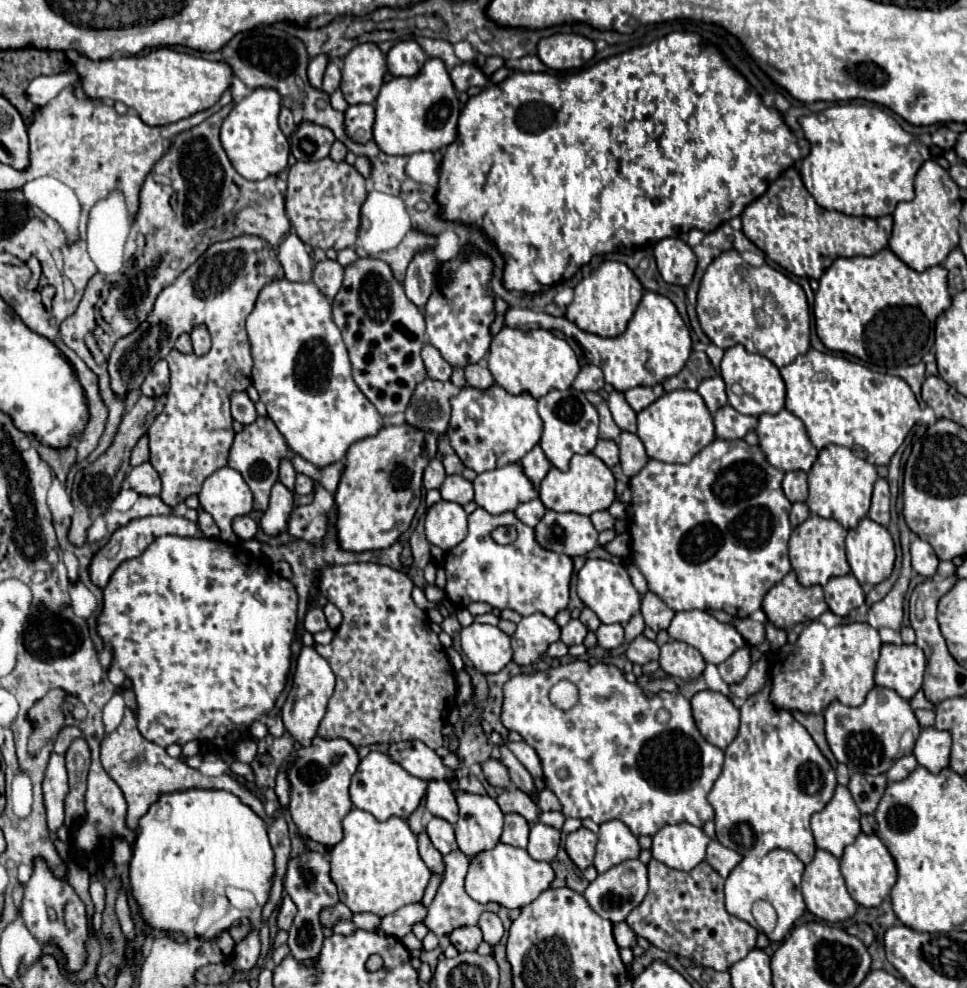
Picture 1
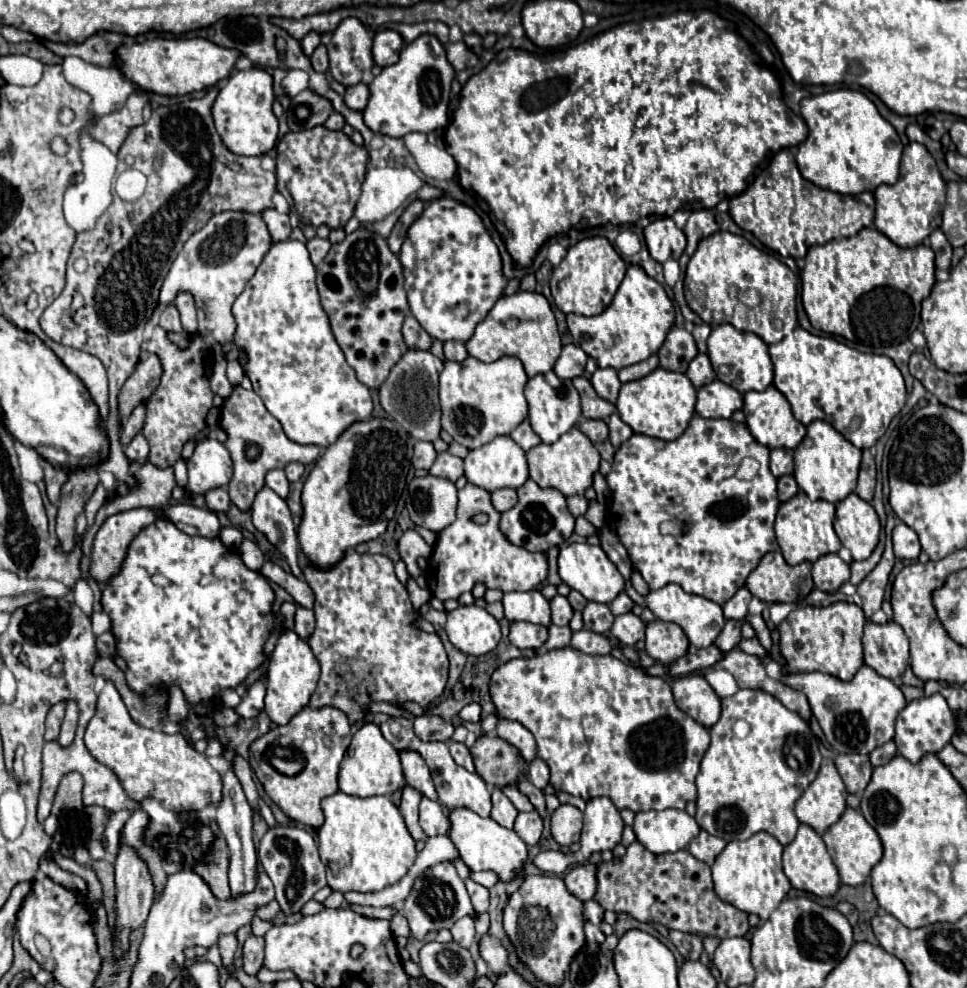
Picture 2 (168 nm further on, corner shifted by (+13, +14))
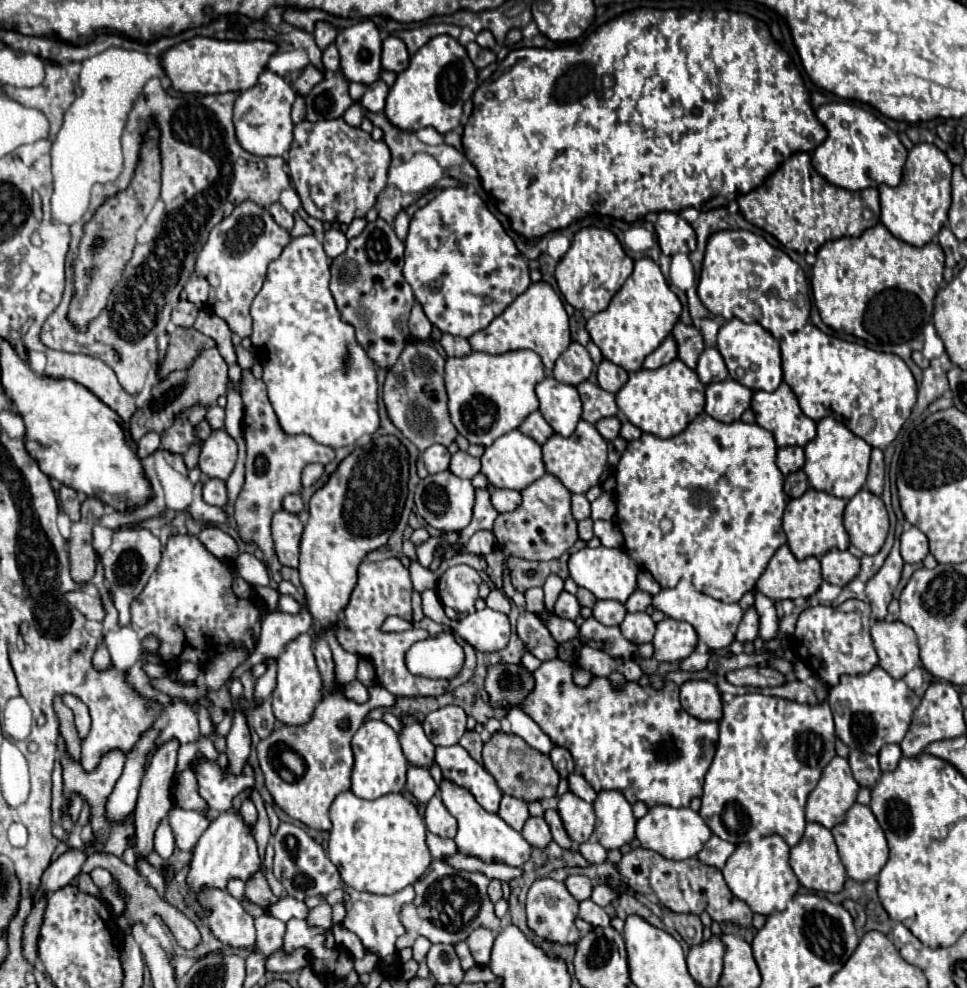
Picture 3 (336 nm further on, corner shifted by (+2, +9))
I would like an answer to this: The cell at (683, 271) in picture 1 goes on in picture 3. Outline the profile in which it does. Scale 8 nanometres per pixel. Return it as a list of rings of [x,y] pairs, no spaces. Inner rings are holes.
[[[658,213],[656,235],[662,253],[668,257],[674,257],[674,253],[690,255],[696,249],[696,233],[678,213]]]

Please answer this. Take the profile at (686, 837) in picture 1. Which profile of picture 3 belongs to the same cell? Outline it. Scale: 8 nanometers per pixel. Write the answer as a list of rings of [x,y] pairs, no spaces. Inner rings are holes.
[[[656,805],[656,807],[648,809],[646,817],[638,819],[638,823],[636,823],[636,837],[640,839],[642,847],[652,849],[666,859],[678,859],[678,861],[696,857],[696,853],[710,839],[710,835],[712,835],[710,827],[690,807],[674,809],[674,807],[668,807],[668,805]]]

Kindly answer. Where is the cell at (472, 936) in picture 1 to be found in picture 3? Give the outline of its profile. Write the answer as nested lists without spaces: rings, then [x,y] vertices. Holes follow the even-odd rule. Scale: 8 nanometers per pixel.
[[[474,929],[474,933],[470,933],[466,943],[472,951],[474,961],[484,967],[490,961],[490,949],[494,943],[494,933],[490,929]]]

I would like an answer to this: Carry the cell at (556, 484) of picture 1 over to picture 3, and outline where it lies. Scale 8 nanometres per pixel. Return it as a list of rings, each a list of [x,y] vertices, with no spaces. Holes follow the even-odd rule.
[[[580,421],[574,433],[576,435],[568,437],[568,439],[554,433],[542,445],[542,461],[544,461],[546,471],[550,475],[558,477],[558,481],[562,481],[562,485],[570,493],[586,493],[590,487],[600,483],[600,477],[604,473],[604,467],[606,467],[606,441],[596,431],[596,427],[588,421]]]

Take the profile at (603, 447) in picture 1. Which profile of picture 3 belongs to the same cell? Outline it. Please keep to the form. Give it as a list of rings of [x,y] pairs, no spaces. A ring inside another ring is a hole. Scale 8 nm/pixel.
[[[606,417],[606,419],[596,423],[596,429],[606,441],[614,441],[620,433],[620,419],[618,417]]]

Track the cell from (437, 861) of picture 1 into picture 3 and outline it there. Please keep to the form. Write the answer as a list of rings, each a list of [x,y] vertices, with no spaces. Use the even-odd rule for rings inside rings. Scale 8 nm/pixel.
[[[408,767],[408,783],[406,783],[406,789],[420,803],[430,801],[438,793],[438,787],[436,787],[430,771],[428,769],[420,769],[420,767]]]

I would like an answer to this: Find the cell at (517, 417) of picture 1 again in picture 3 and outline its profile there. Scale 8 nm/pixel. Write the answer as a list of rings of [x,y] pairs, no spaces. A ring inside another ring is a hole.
[[[508,351],[504,355],[470,353],[466,357],[446,359],[448,411],[460,435],[470,443],[490,447],[500,435],[514,431],[538,409],[534,387],[546,377],[544,365],[534,351]]]

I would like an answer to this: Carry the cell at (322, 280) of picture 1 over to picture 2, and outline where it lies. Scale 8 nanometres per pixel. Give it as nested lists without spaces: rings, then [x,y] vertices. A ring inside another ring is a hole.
[[[315,236],[313,240],[307,242],[307,248],[309,248],[309,254],[311,254],[311,262],[317,266],[317,264],[327,256],[327,252],[329,252],[329,248],[331,248],[331,242],[329,242],[327,238]]]

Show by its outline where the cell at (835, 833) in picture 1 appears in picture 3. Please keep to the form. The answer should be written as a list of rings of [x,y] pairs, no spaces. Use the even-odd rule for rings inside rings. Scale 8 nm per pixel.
[[[834,757],[822,771],[816,789],[808,797],[806,821],[820,823],[826,829],[842,823],[848,809],[856,803],[856,793],[860,785],[852,777],[848,761]]]

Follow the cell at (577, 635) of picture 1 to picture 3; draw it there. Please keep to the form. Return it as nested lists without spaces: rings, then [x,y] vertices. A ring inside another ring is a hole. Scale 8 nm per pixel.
[[[562,591],[560,597],[558,597],[558,601],[556,601],[556,605],[554,605],[554,613],[558,617],[564,617],[564,619],[574,621],[580,615],[580,605],[578,605],[578,601],[576,601],[574,595]]]

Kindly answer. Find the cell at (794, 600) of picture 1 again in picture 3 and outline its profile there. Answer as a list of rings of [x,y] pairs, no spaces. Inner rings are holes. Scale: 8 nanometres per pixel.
[[[782,545],[774,557],[770,559],[766,571],[756,583],[756,591],[766,595],[772,601],[782,599],[798,599],[814,595],[822,585],[820,561],[816,557],[808,557],[798,561],[788,545]]]

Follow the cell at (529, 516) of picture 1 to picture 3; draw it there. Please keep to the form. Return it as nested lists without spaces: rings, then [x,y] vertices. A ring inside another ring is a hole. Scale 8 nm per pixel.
[[[494,489],[492,491],[492,505],[498,513],[514,511],[520,503],[522,503],[520,491],[512,491],[512,489]]]

